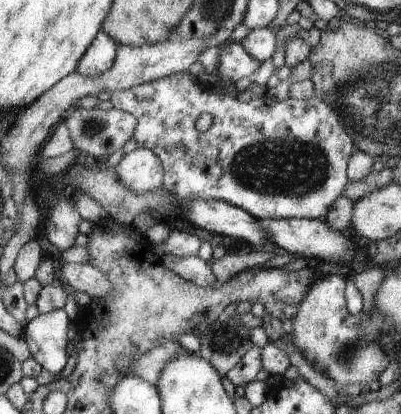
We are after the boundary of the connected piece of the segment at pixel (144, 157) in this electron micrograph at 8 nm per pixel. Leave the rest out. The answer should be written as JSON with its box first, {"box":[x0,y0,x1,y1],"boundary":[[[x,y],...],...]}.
{"box":[115,147,164,193],"boundary":[[[138,147],[124,155],[115,168],[117,176],[135,193],[161,189],[164,183],[164,165],[151,149]]]}

